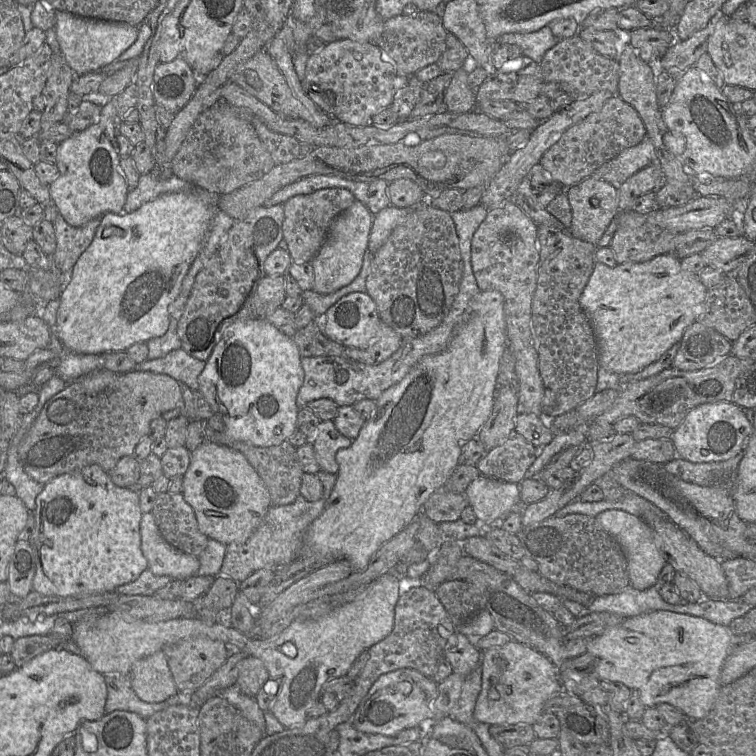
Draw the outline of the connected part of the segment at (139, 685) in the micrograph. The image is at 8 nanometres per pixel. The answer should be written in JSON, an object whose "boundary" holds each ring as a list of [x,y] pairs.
{"boundary":[[[162,650],[136,661],[130,678],[133,691],[147,703],[163,702],[178,692]]]}

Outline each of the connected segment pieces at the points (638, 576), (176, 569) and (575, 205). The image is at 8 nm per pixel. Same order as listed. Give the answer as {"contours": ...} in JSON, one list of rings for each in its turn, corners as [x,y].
{"contours":[[[[619,509],[603,511],[595,518],[597,524],[621,546],[627,560],[630,585],[637,590],[654,586],[667,561],[655,543],[651,527],[638,516]]],[[[143,513],[140,522],[141,550],[147,559],[148,569],[157,576],[170,576],[185,581],[198,576],[199,559],[179,551],[161,535],[151,513]]],[[[590,176],[564,191],[572,212],[572,220],[566,231],[576,239],[596,245],[612,219],[620,212],[617,188],[604,180]]]]}

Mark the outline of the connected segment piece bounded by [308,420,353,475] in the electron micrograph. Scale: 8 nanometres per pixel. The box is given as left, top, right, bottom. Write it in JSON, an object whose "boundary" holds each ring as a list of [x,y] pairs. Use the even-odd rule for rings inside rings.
{"boundary":[[[321,421],[317,426],[317,433],[310,438],[315,457],[320,470],[329,474],[337,474],[339,466],[336,461],[336,453],[340,449],[348,448],[353,440],[343,436],[335,427],[333,421]]]}

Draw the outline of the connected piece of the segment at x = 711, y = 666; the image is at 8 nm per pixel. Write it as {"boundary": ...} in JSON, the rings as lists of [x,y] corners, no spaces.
{"boundary":[[[658,610],[626,618],[619,625],[590,638],[587,652],[594,658],[593,674],[600,681],[620,682],[636,690],[645,707],[668,703],[680,709],[685,717],[698,720],[708,715],[719,695],[721,672],[734,647],[734,634],[728,626],[702,617]]]}

